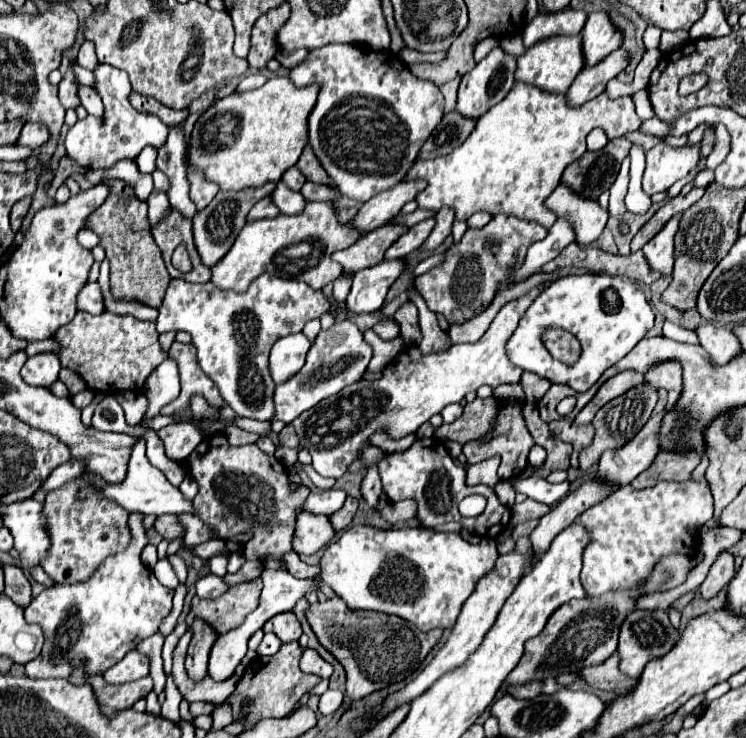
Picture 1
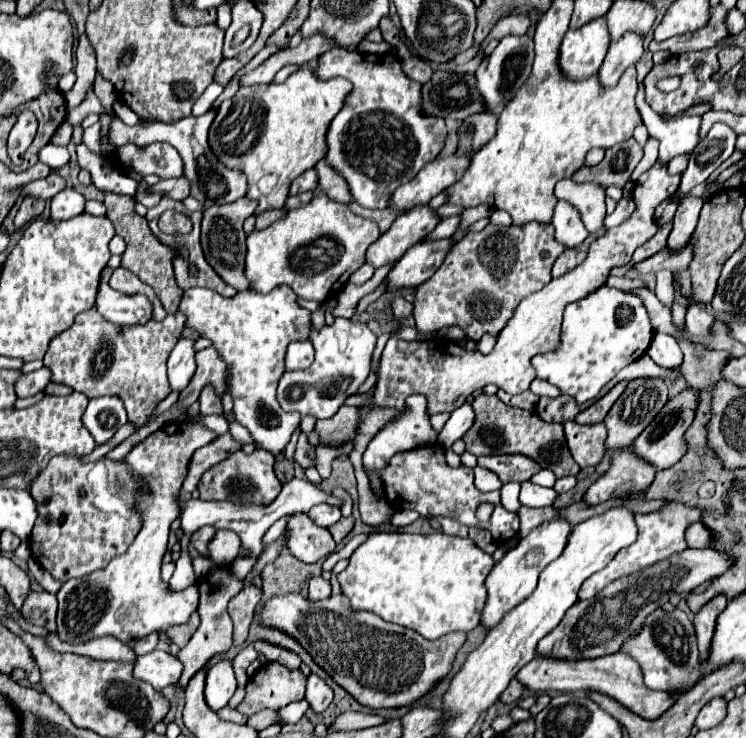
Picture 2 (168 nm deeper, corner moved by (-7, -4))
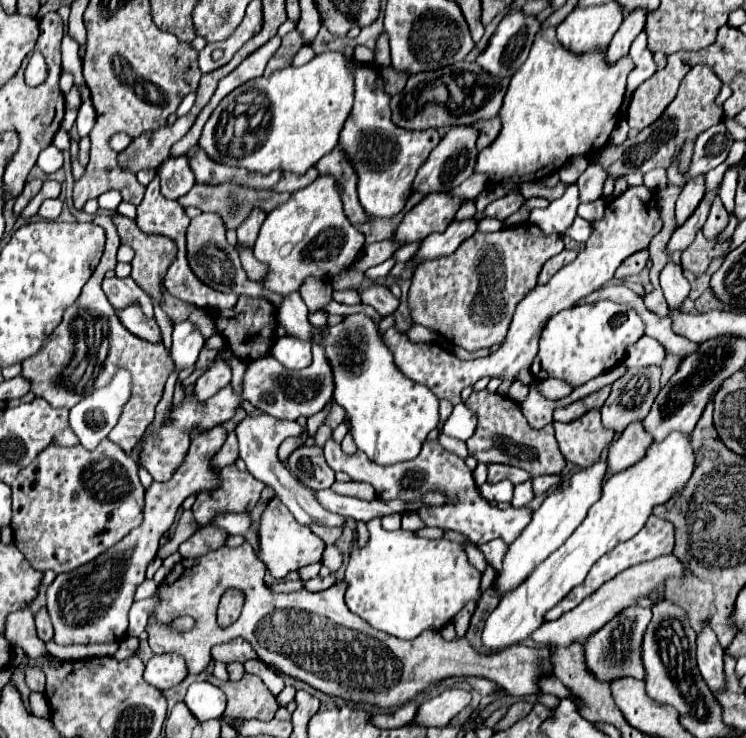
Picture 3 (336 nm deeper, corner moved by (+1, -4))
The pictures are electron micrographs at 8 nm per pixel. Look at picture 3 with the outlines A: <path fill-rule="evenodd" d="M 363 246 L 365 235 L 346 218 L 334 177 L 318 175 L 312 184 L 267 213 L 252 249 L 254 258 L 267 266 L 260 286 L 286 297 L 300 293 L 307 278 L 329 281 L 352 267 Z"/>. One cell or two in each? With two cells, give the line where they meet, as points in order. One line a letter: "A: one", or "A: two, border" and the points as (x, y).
A: one

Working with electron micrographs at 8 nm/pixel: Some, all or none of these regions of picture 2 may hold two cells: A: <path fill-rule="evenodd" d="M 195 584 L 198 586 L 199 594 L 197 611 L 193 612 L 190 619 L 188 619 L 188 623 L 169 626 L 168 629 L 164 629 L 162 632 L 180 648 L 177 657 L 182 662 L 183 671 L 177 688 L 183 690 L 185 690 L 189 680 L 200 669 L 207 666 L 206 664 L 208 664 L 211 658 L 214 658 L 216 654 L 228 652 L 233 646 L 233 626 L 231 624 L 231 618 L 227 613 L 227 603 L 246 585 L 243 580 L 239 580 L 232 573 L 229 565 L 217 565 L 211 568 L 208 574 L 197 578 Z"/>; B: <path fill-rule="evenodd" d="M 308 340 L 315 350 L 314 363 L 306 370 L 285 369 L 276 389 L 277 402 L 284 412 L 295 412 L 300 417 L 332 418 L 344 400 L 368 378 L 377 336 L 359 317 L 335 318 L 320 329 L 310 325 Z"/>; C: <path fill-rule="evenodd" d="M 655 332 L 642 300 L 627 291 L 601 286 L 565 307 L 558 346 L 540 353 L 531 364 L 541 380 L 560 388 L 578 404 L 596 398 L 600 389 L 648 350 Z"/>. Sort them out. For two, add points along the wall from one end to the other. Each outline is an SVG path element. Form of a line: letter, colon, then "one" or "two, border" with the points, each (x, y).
A: two, border (197, 610), (201, 617), (198, 627), (180, 649)
B: one
C: one

